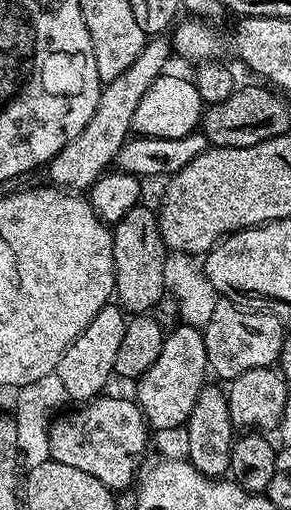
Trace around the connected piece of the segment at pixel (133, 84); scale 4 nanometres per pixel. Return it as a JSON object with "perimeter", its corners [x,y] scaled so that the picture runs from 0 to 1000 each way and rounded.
{"perimeter":[[[509,78],[478,114],[416,147],[402,147],[402,155],[364,161],[344,173],[333,218],[320,218],[320,233],[306,233],[282,257],[155,324],[155,333],[175,345],[179,365],[227,367],[244,375],[299,375],[326,353],[371,337],[368,322],[399,314],[409,292],[454,259],[457,218],[471,218],[485,186],[498,186],[509,171],[570,137],[560,133],[584,112],[595,112],[595,96],[570,78]]]}

